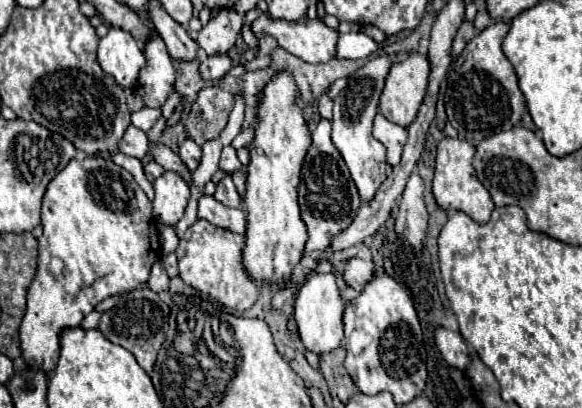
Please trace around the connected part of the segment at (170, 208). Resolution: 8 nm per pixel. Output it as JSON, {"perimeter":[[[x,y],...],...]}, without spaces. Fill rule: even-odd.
{"perimeter":[[[165,171],[159,179],[153,181],[155,197],[153,197],[153,217],[161,225],[175,227],[189,201],[189,185],[173,171]]]}

